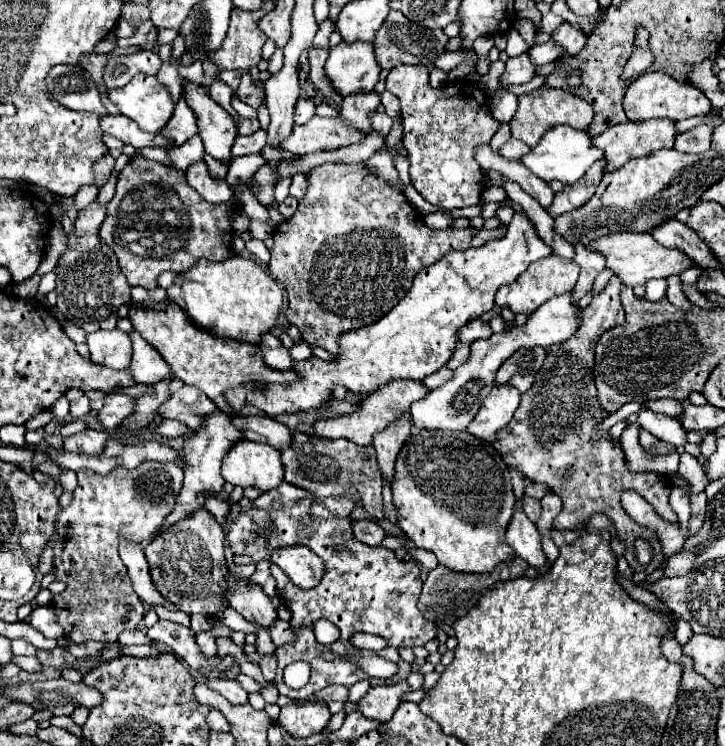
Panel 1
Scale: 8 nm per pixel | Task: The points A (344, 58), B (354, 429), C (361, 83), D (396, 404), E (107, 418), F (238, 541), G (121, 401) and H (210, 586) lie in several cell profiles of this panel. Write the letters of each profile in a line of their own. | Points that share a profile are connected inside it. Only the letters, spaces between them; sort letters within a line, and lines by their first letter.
A C
B D
E G
F
H

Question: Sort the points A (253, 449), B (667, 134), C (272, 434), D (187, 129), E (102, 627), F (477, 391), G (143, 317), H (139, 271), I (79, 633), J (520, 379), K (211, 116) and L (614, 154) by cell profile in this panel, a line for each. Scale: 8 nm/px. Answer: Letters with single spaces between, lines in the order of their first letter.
A
B L
C
D
E I
F
G
H
J
K

